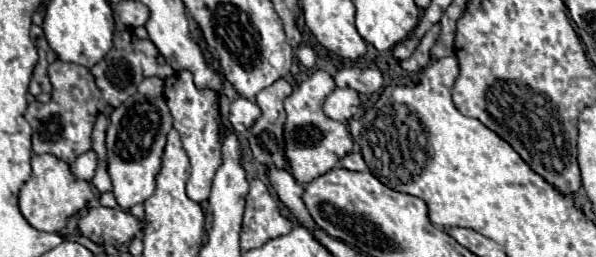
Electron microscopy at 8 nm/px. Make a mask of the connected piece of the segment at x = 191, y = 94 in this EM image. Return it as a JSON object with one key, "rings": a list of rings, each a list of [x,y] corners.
{"rings":[[[181,70],[177,72],[177,82],[169,82],[165,92],[167,106],[173,116],[173,126],[181,134],[183,148],[187,150],[187,156],[191,160],[191,176],[187,180],[187,196],[201,204],[209,198],[211,182],[215,176],[215,170],[219,168],[221,154],[219,154],[219,126],[215,126],[215,94],[203,94],[193,84],[191,72]]]}

